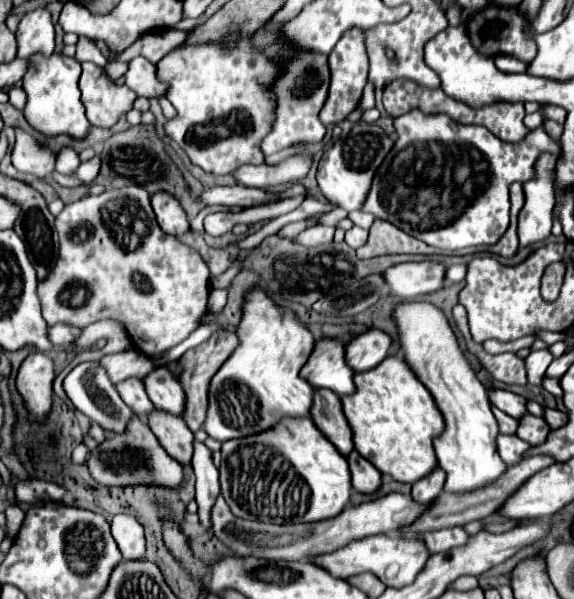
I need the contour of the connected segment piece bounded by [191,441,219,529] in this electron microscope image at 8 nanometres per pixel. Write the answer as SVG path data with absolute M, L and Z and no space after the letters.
M195 441L195 455L191 465L197 475L195 501L199 505L199 519L201 519L201 525L209 529L209 511L219 493L219 471L213 465L211 451L201 441Z

